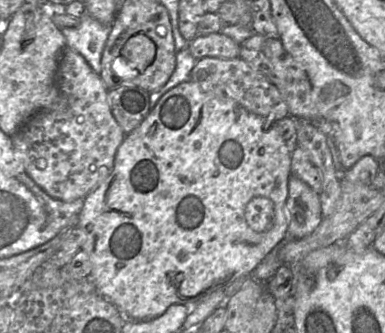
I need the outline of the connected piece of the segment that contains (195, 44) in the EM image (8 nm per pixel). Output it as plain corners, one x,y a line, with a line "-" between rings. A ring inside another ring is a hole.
219,32
196,36
192,41
189,41
188,50
197,60
204,57
224,59
240,57
240,44

